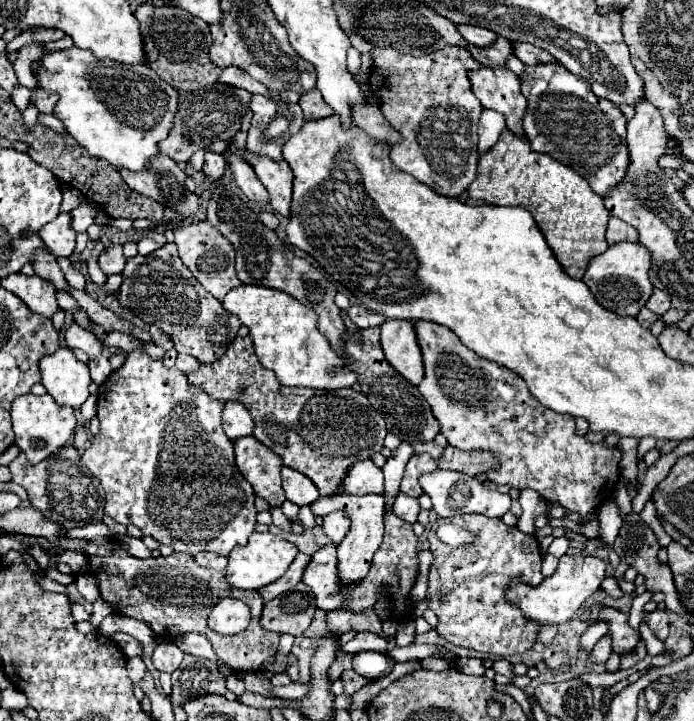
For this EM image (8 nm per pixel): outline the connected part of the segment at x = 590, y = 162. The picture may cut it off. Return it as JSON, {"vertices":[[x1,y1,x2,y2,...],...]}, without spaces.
{"vertices":[[559,64,529,66,521,76,521,90,529,102,523,116,523,130,531,148,577,172,589,182,593,192,605,198,625,178,629,166,625,140,627,118,621,114,619,106,597,98,583,78]]}

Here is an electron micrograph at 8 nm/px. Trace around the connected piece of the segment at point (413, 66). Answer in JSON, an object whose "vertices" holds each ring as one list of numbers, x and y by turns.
{"vertices":[[385,46,375,48,371,56,373,68,369,82,373,94,381,100,385,118,403,134,403,142,391,146,391,162,441,196,455,198,463,194,477,176,477,120,483,110,471,92,467,72,479,70,481,62,465,48,453,46,419,58]]}

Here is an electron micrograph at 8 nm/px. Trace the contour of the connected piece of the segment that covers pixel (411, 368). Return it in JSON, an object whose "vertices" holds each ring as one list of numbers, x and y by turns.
{"vertices":[[385,320,381,324,381,348,387,362,411,384,419,386,423,380,423,360,415,338,413,322]]}

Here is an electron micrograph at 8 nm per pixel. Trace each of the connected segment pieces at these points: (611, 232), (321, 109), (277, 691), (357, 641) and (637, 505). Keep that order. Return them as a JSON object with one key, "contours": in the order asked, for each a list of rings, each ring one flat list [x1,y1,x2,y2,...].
{"contours":[[[609,216,607,222,607,242,617,244,617,242,637,242,637,230,629,224,625,224,617,216]],[[315,88,301,96,299,106,303,108,305,120,319,120,319,118,327,118,333,114,333,110,323,102,323,96]],[[291,682,287,686,279,686,279,688,273,688,273,694,277,698,289,698,289,700,299,700,299,698,305,698,309,694,309,688,311,684,303,684,303,682]],[[357,634,351,642,343,646,343,650,361,652,361,650,377,650,377,652,387,652,387,642,379,634]],[[671,452,671,454,663,454,663,456,647,470,641,488,639,488,637,496,633,498,633,512,641,512,641,510,643,510,645,502,651,498,651,492,653,492,655,484,659,484,659,482,667,476,667,472,669,472,669,468,675,464,675,460,677,460,677,456,675,456,673,452]]]}

